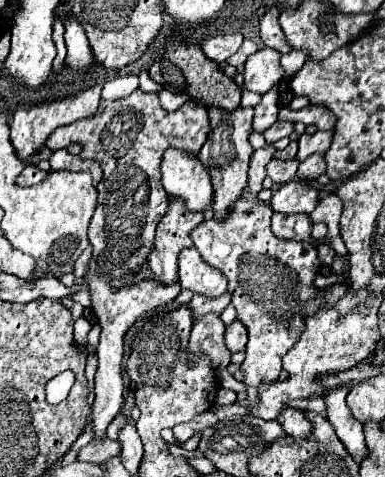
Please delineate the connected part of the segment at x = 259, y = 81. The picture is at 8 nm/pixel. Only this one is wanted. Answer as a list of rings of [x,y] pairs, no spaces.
[[[263,47],[253,53],[245,63],[243,89],[253,93],[267,93],[283,77],[279,57],[281,53],[269,47]]]

